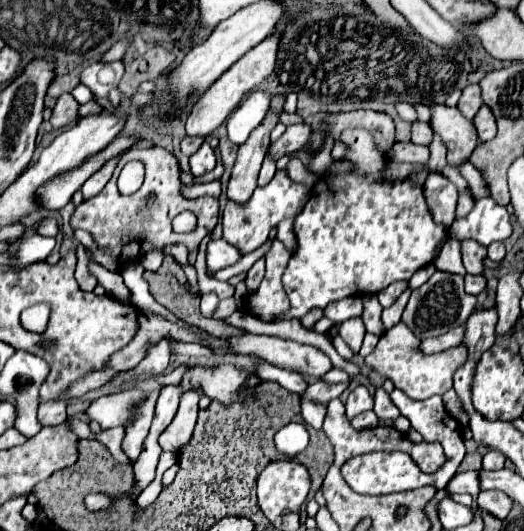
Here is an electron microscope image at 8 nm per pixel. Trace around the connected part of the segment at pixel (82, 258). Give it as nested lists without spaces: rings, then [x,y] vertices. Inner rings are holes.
[[[77,246],[77,270],[75,270],[75,278],[79,282],[79,288],[85,292],[91,292],[97,286],[97,278],[89,272],[89,258],[83,250],[83,246]]]

